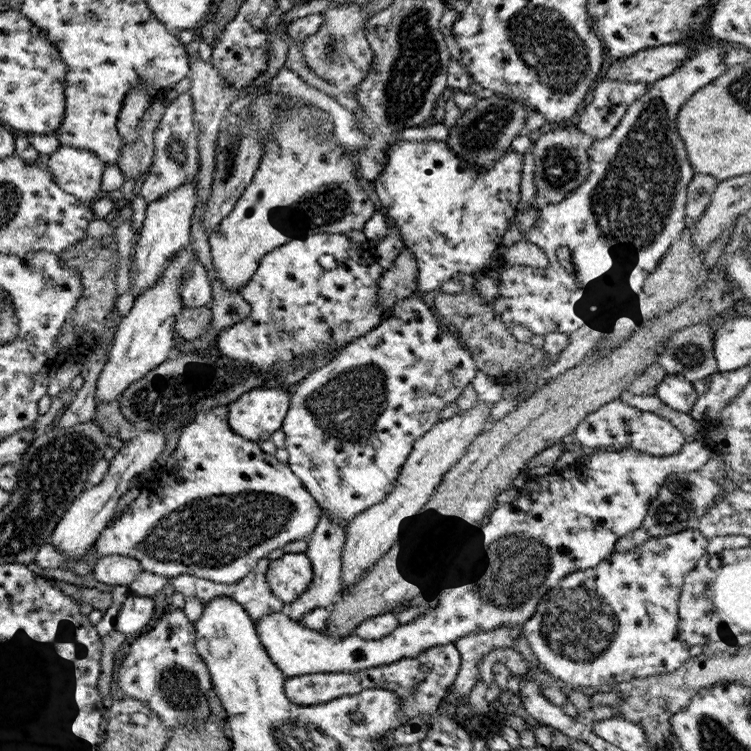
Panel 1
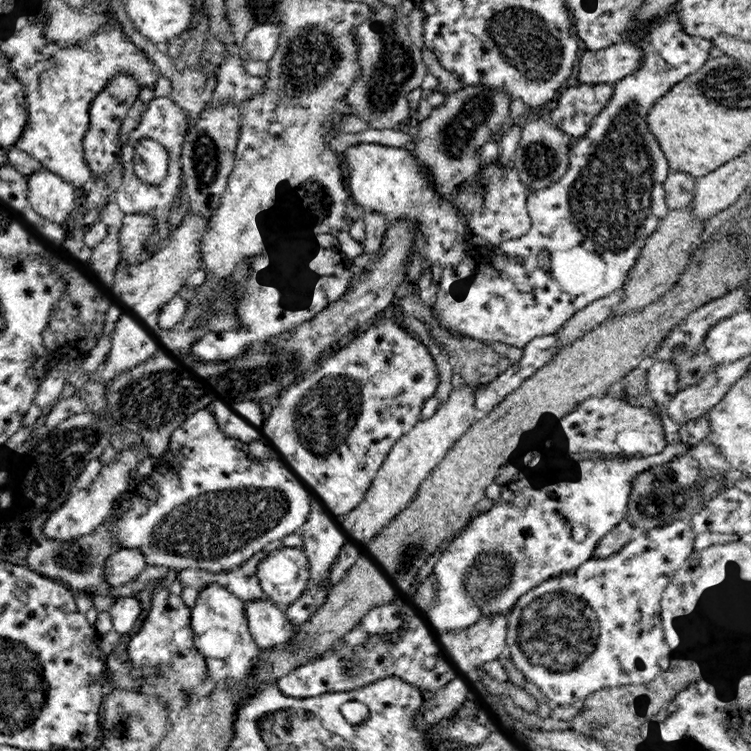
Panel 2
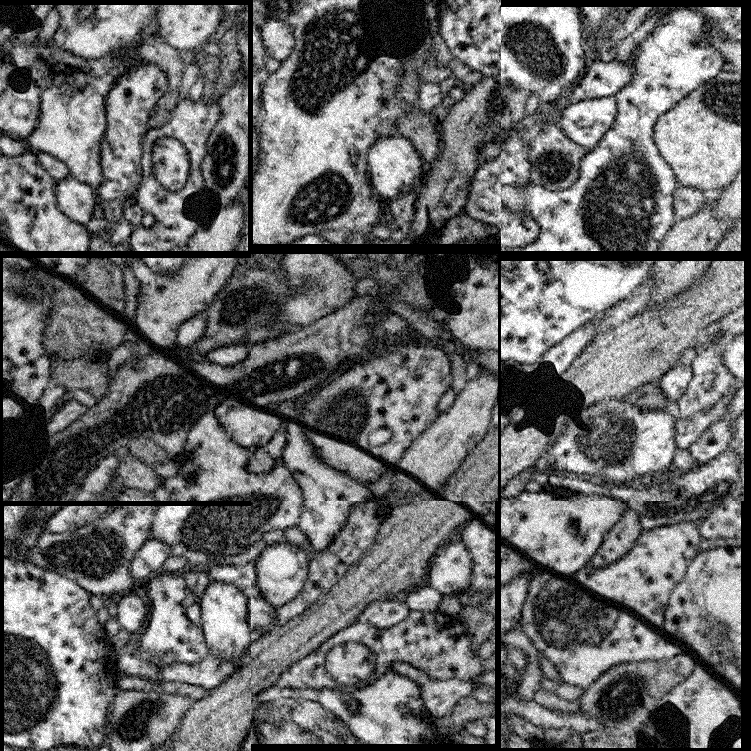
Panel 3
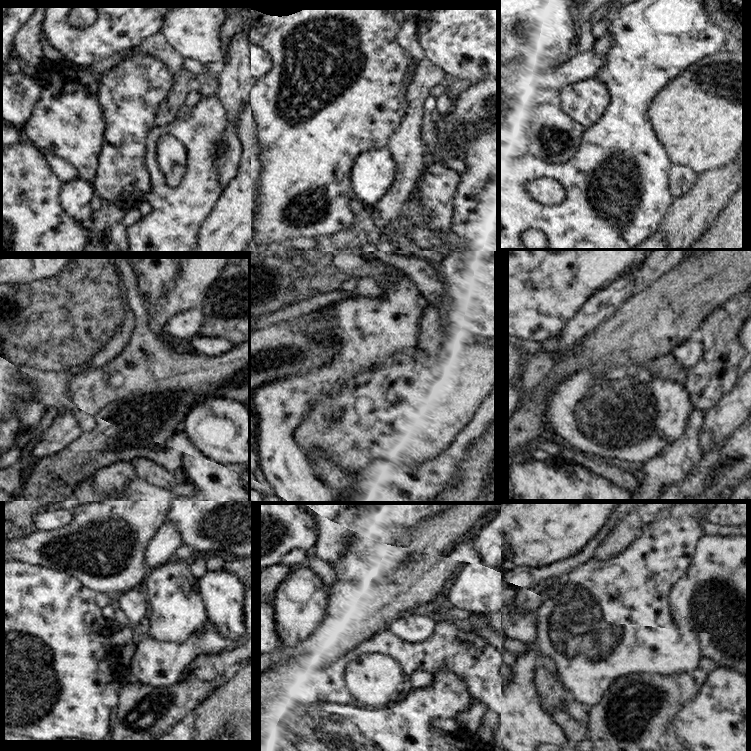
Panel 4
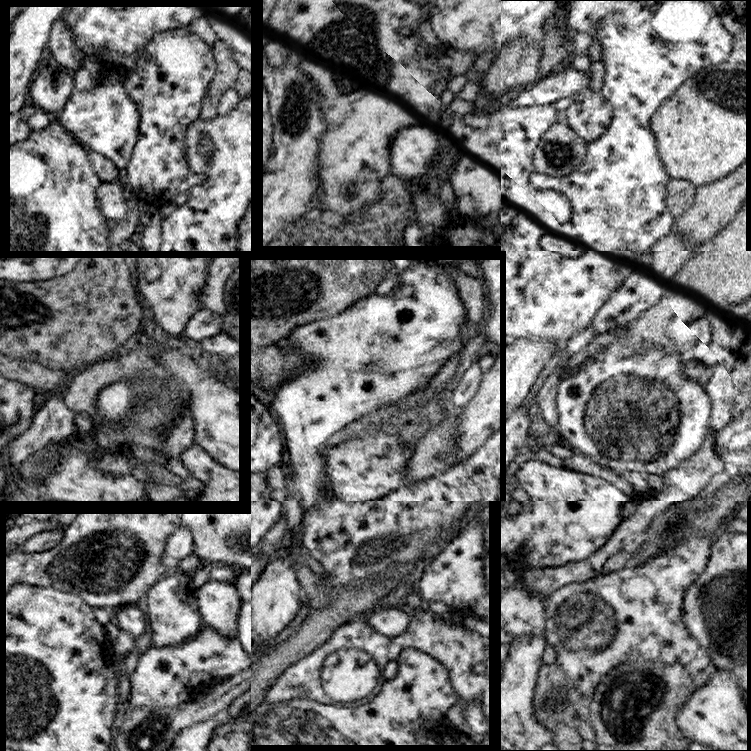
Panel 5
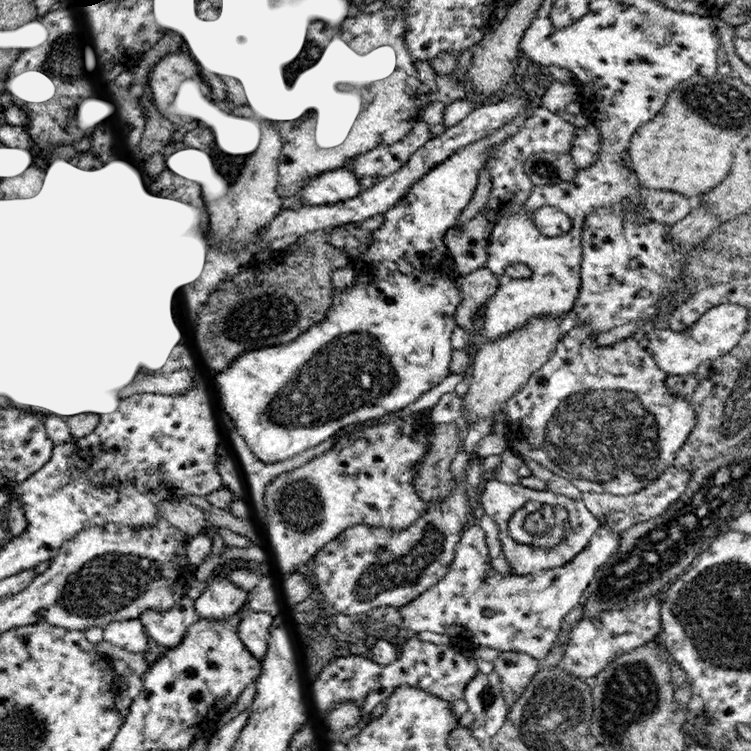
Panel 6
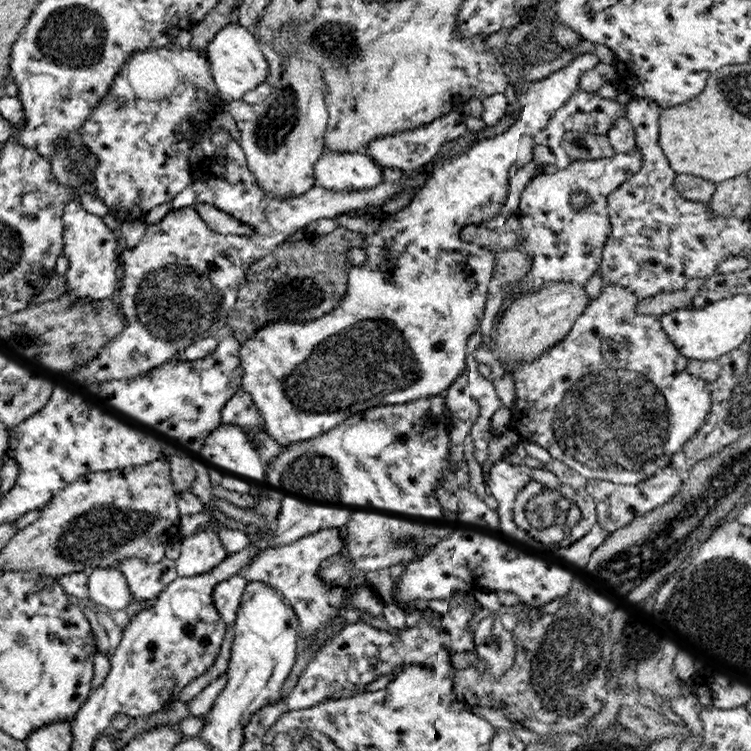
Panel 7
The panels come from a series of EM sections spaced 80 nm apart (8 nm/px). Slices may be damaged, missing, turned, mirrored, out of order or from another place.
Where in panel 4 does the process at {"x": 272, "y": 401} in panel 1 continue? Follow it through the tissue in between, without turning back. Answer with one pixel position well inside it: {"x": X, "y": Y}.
{"x": 225, "y": 431}

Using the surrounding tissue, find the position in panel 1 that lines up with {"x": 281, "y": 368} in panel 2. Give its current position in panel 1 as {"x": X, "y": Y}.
{"x": 302, "y": 361}

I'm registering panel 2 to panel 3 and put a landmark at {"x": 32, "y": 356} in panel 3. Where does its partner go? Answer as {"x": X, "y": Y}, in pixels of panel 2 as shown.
{"x": 19, "y": 356}

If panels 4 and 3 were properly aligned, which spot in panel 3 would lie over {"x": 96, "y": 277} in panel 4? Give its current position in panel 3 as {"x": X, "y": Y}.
{"x": 106, "y": 286}

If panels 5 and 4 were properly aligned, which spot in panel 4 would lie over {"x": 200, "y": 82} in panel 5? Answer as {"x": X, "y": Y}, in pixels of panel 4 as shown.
{"x": 164, "y": 95}

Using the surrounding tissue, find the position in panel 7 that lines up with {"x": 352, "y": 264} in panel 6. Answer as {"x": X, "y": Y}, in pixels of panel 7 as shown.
{"x": 375, "y": 251}

